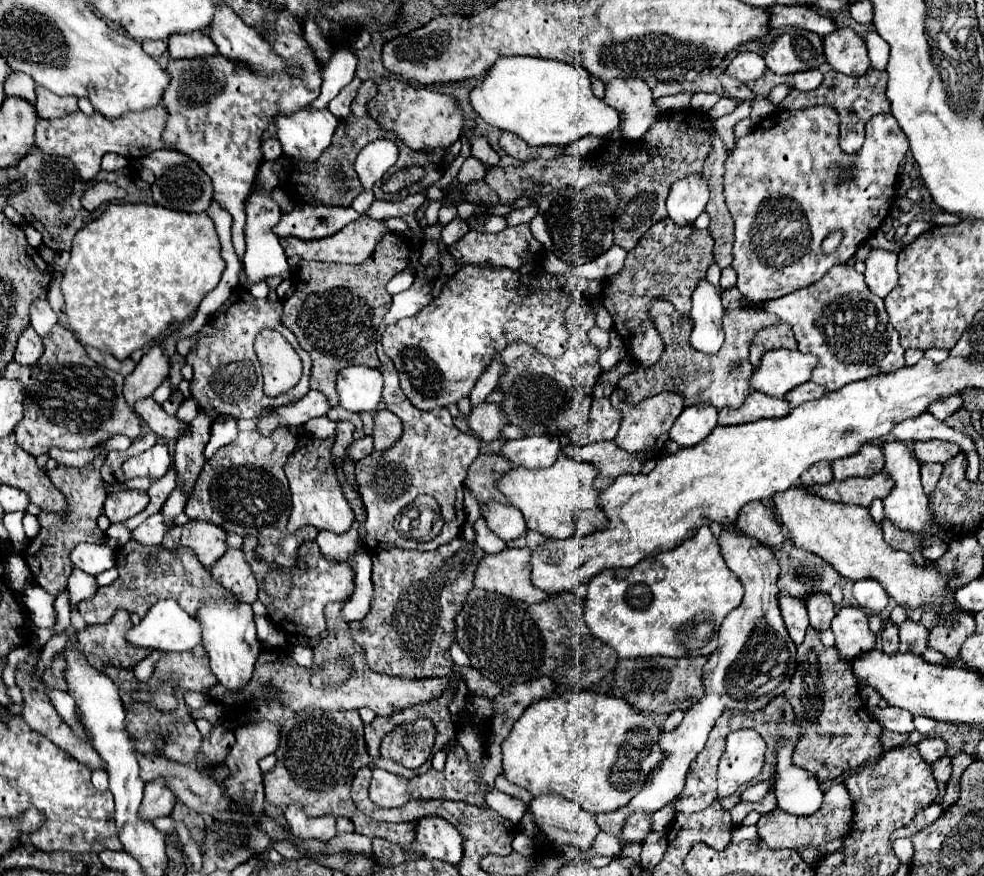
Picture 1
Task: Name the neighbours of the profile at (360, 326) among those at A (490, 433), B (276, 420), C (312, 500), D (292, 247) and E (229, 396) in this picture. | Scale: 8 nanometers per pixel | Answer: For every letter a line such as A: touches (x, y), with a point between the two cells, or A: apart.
A: apart
B: touches (323, 395)
C: apart
D: touches (347, 263)
E: touches (298, 343)

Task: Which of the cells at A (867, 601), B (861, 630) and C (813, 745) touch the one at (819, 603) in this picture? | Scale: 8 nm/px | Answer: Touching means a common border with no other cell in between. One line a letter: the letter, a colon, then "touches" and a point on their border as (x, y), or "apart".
A: apart
B: touches (833, 618)
C: touches (814, 628)

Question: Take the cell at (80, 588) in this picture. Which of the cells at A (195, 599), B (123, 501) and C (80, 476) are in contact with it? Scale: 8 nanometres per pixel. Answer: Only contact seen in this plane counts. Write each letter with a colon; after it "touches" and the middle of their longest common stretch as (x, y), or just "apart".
A: touches (88, 597)
B: apart
C: touches (68, 579)

